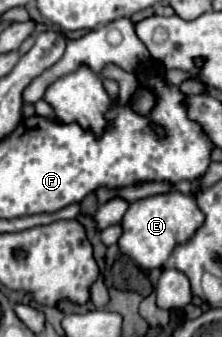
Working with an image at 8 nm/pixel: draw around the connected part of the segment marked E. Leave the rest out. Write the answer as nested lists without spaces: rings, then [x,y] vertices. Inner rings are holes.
[[[171,191],[165,195],[153,195],[147,199],[139,199],[129,205],[127,213],[121,219],[121,237],[117,241],[119,251],[131,257],[143,269],[157,269],[173,253],[175,245],[181,245],[191,239],[191,235],[201,227],[205,215],[199,211],[195,197],[183,195],[179,191]]]

